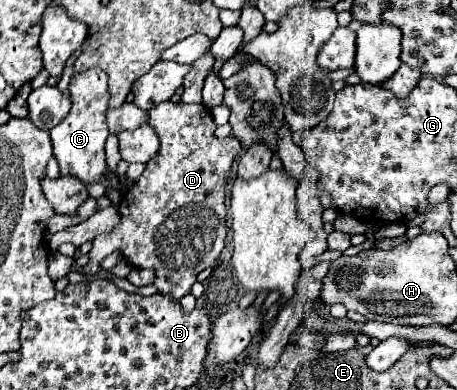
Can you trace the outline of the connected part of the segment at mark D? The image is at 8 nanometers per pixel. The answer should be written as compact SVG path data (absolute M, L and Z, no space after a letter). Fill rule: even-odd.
M161 102L159 106L149 110L149 126L159 136L161 150L155 158L147 162L145 172L135 182L135 186L121 196L121 204L119 204L121 222L117 224L117 228L111 234L103 234L93 240L93 248L87 254L89 262L83 268L83 274L87 278L95 278L97 274L101 274L103 258L115 250L121 250L123 256L135 268L153 268L157 272L155 286L159 288L161 294L171 294L175 300L181 300L195 284L197 274L213 266L223 250L225 234L227 234L225 184L229 178L231 164L241 150L241 144L233 136L217 138L213 134L217 126L211 118L211 112L203 104Z

